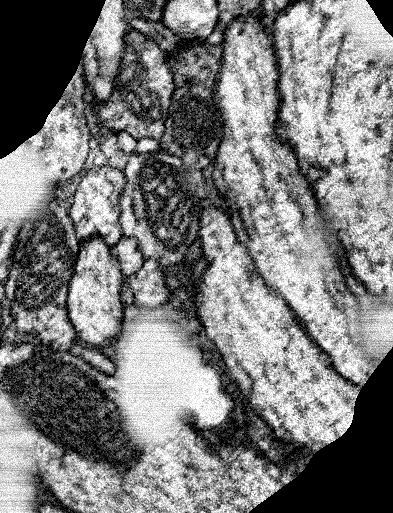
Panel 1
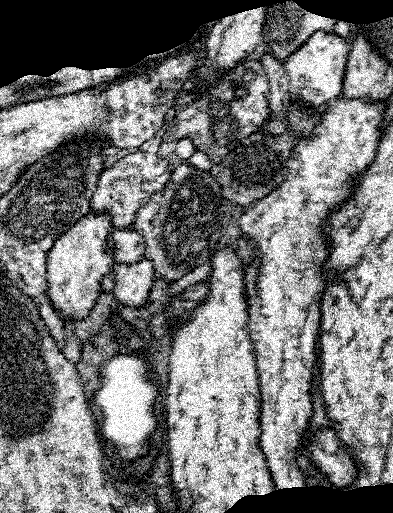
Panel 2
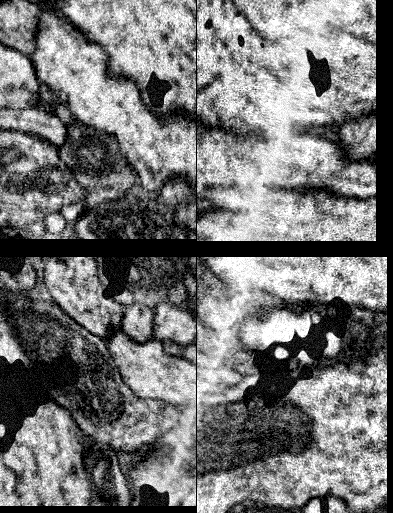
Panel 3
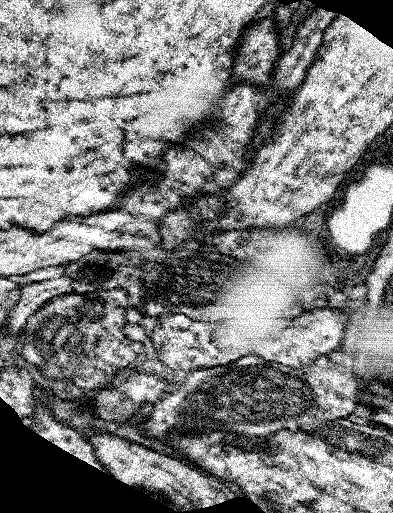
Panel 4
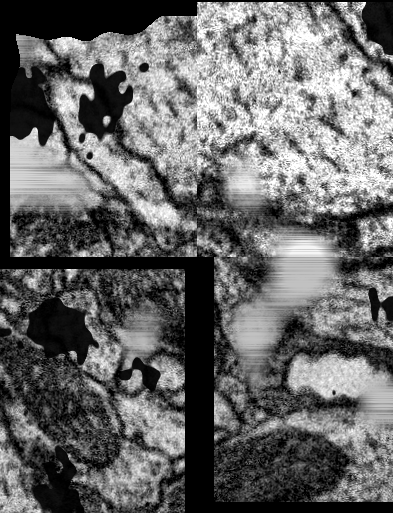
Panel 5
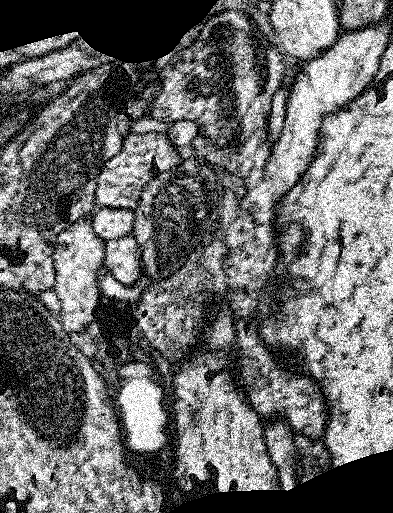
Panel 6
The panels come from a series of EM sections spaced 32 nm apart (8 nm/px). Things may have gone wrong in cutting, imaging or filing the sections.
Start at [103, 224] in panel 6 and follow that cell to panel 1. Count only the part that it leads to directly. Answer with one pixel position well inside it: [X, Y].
[128, 252]

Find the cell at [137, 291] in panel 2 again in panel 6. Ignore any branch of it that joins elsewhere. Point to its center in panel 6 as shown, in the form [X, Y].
[123, 262]

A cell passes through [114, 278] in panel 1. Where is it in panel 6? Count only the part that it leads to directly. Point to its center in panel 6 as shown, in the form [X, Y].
[79, 252]

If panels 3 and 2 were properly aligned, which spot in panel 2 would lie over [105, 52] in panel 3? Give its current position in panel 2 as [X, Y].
[367, 163]

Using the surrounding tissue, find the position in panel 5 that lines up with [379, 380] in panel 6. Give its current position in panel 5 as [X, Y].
[379, 162]

